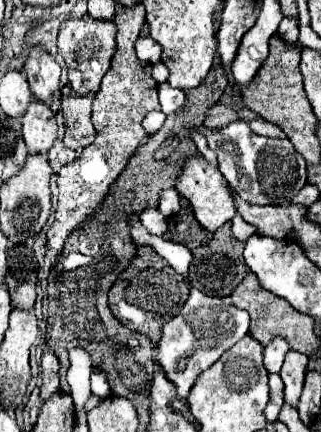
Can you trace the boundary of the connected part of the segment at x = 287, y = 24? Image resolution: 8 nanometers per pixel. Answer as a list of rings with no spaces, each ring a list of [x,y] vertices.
[[[283,18],[279,24],[279,36],[285,38],[287,42],[297,42],[299,30],[297,30],[297,18]]]

